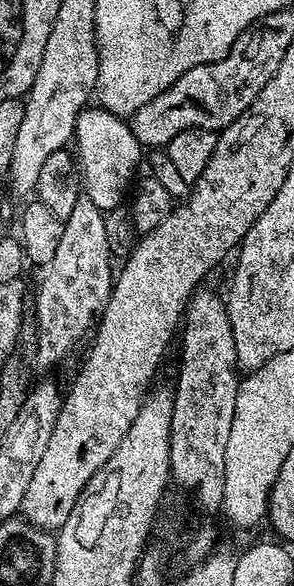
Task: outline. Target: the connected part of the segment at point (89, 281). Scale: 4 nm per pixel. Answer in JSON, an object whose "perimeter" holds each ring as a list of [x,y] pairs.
{"perimeter":[[[81,195],[63,222],[63,238],[51,262],[40,265],[37,276],[37,364],[53,368],[73,352],[81,339],[90,335],[99,313],[109,300],[115,279],[115,264],[107,246],[105,213]]]}

